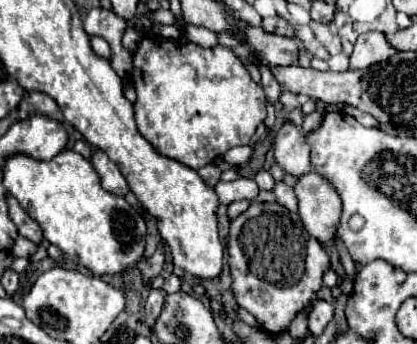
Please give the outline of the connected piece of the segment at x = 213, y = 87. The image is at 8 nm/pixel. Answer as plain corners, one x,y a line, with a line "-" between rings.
145,36
133,54
133,85
137,95
135,122
141,136
171,160
177,160
193,170
199,170
223,156
233,146
249,144
257,126
265,120
265,92
251,80
247,66
241,58
225,46
203,48
193,42
173,42
163,38

